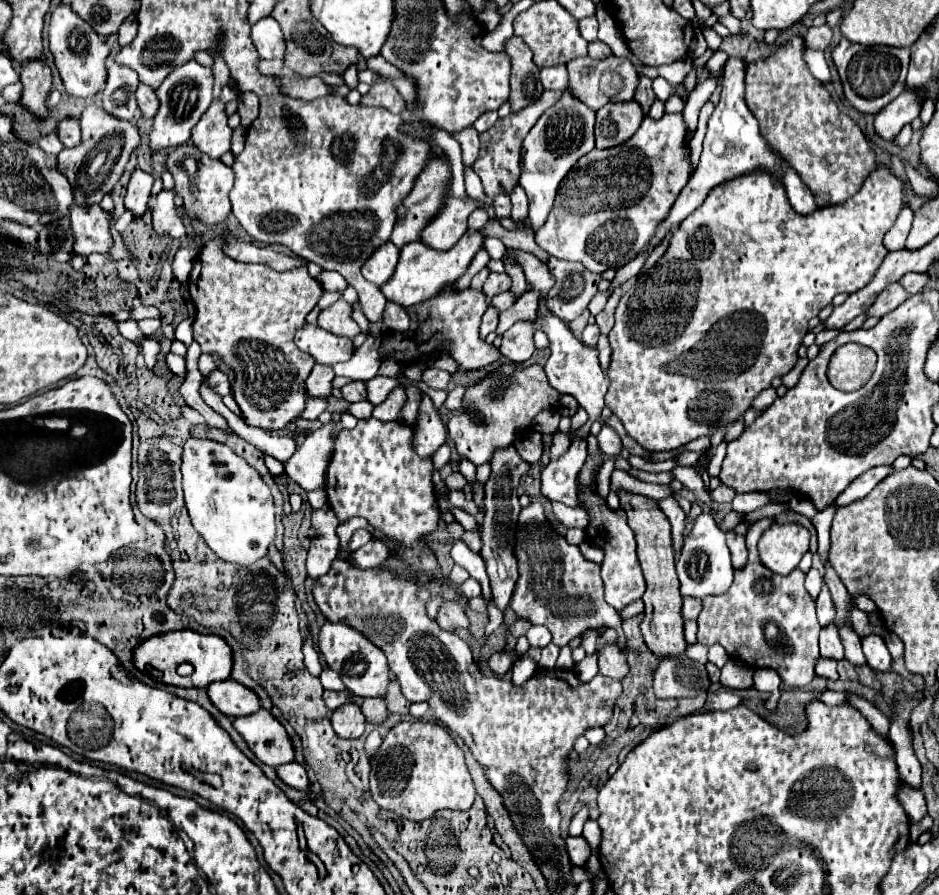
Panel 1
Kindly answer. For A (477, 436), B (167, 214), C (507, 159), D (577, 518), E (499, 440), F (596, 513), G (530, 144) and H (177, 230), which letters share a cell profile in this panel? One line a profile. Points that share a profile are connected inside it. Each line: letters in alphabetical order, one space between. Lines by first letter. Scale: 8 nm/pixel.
A E
B H
C
D
F
G

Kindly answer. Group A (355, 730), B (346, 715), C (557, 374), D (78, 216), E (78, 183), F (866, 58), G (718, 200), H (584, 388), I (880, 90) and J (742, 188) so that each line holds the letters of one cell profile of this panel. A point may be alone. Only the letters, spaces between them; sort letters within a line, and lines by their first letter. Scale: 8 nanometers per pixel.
A B
C H
D
E
F I
G J

